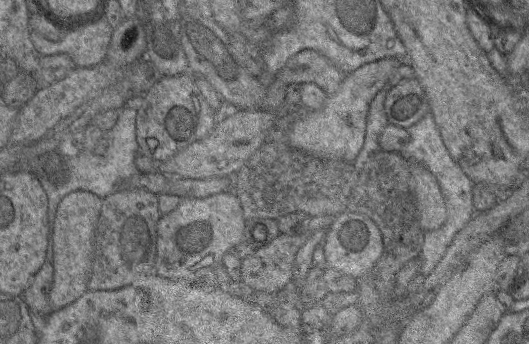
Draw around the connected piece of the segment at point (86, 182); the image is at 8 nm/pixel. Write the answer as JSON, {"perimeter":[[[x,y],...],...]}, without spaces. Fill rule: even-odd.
{"perimeter":[[[123,107],[118,112],[116,124],[105,132],[108,148],[104,156],[98,156],[93,152],[83,150],[77,156],[65,158],[68,168],[68,180],[64,183],[54,183],[47,177],[39,177],[41,185],[48,197],[48,246],[46,260],[52,264],[54,221],[62,199],[69,193],[77,190],[89,191],[104,199],[117,191],[120,188],[120,183],[128,181],[128,179],[140,173],[135,165],[135,154],[139,150],[136,140],[137,110],[130,107]]]}

